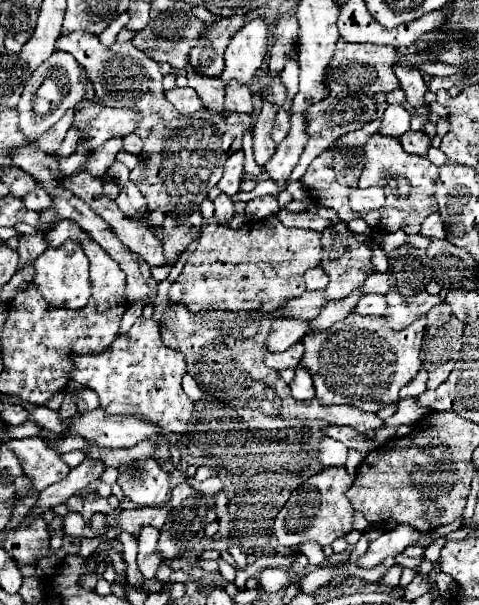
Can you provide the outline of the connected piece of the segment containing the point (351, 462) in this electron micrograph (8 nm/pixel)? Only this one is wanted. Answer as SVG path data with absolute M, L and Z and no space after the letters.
M350 450L347 463L345 465L349 474L355 475L357 473L359 464L361 464L361 462L363 462L364 459L365 456L360 452L357 452L355 450Z

